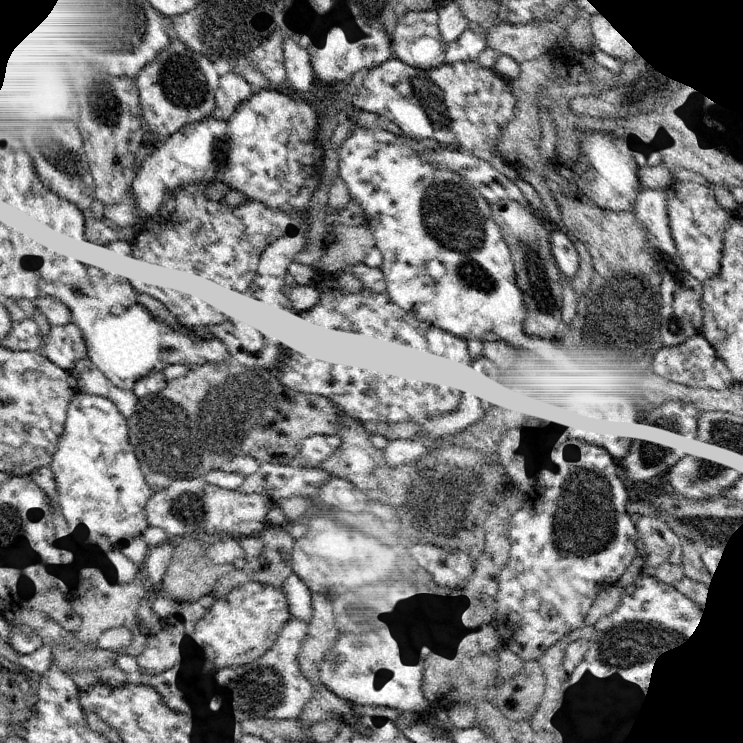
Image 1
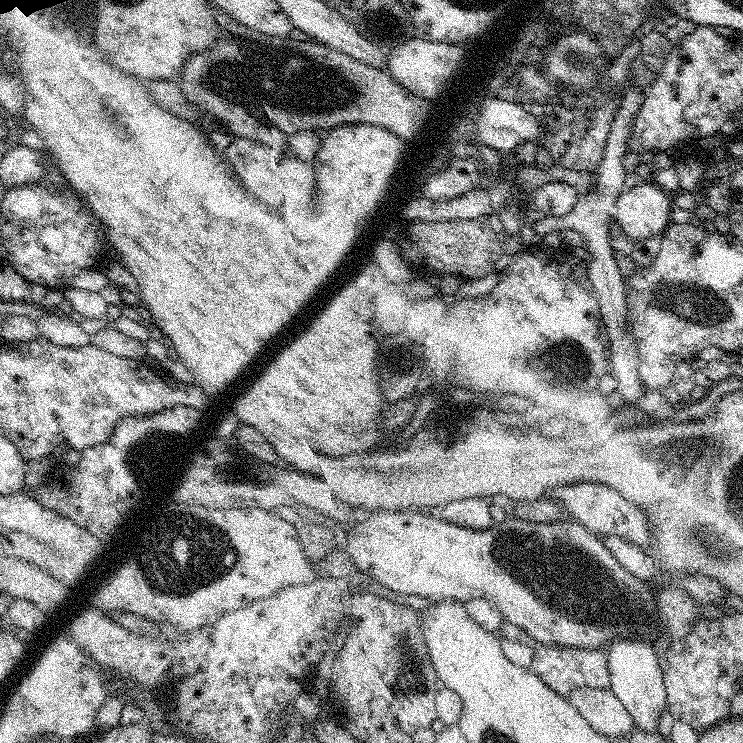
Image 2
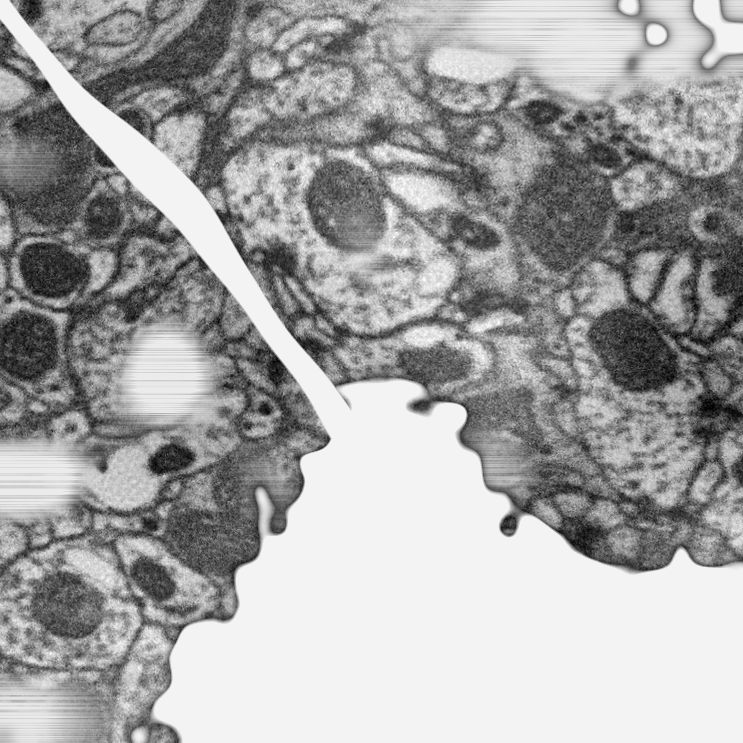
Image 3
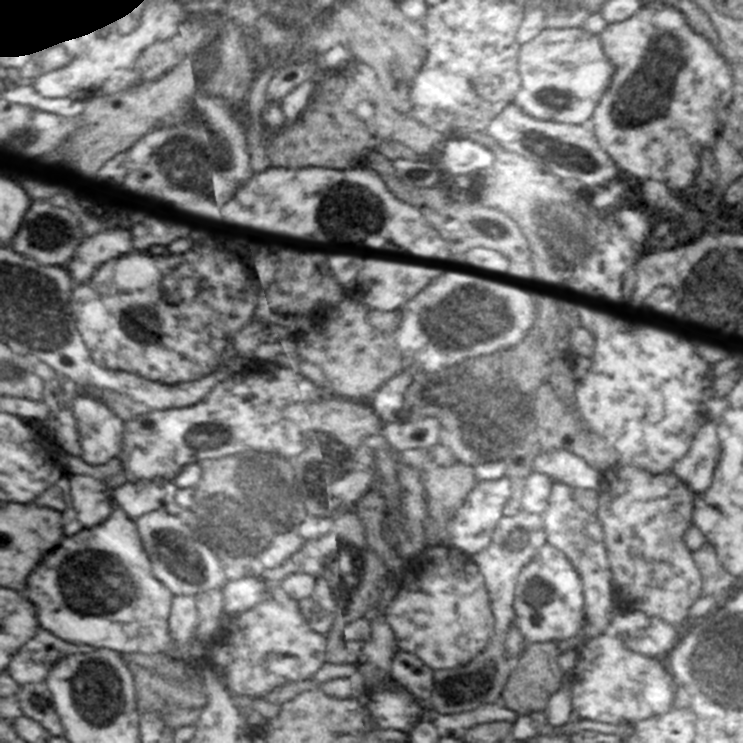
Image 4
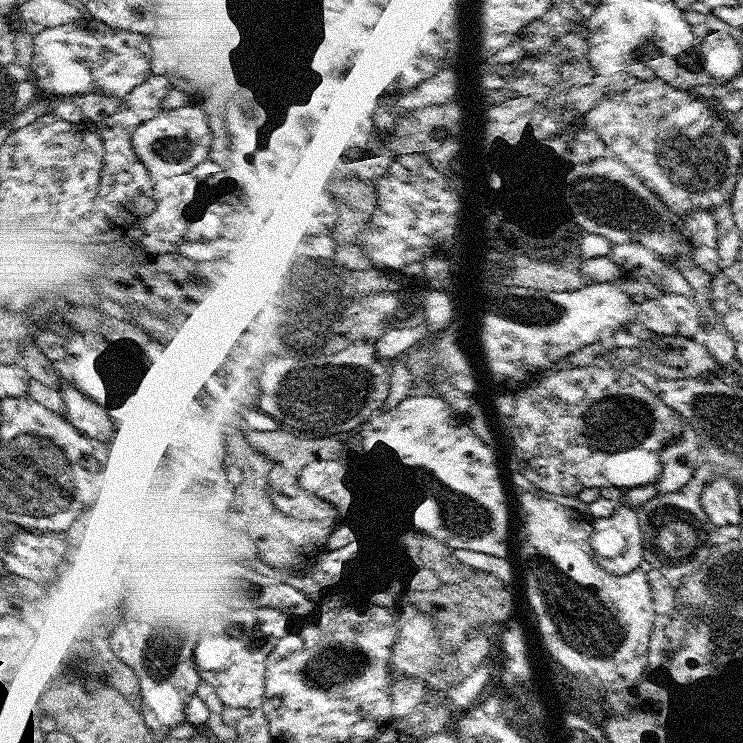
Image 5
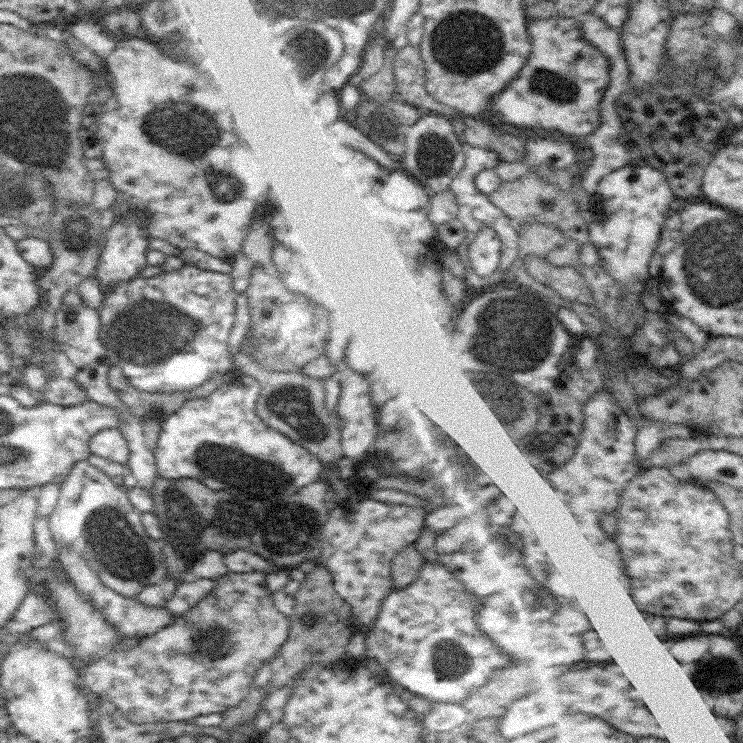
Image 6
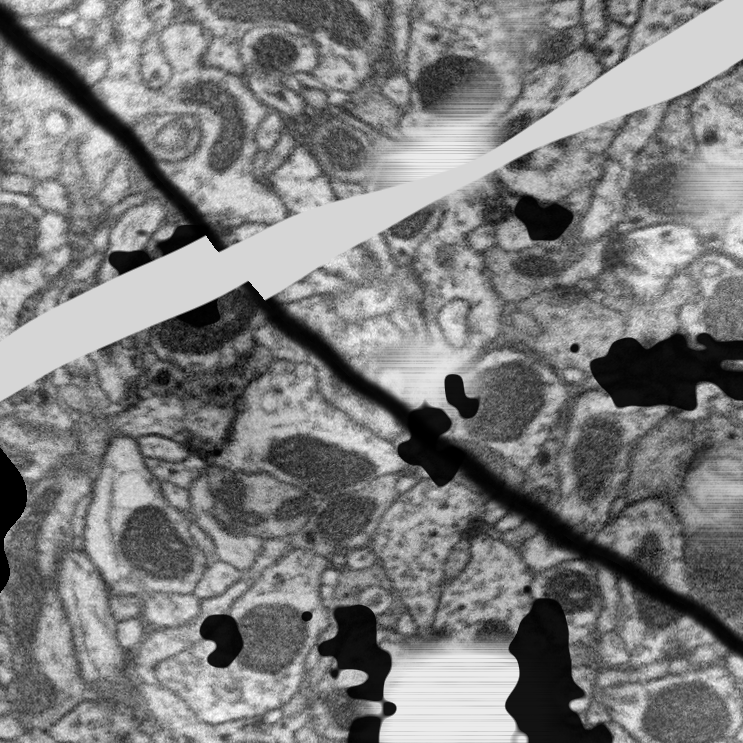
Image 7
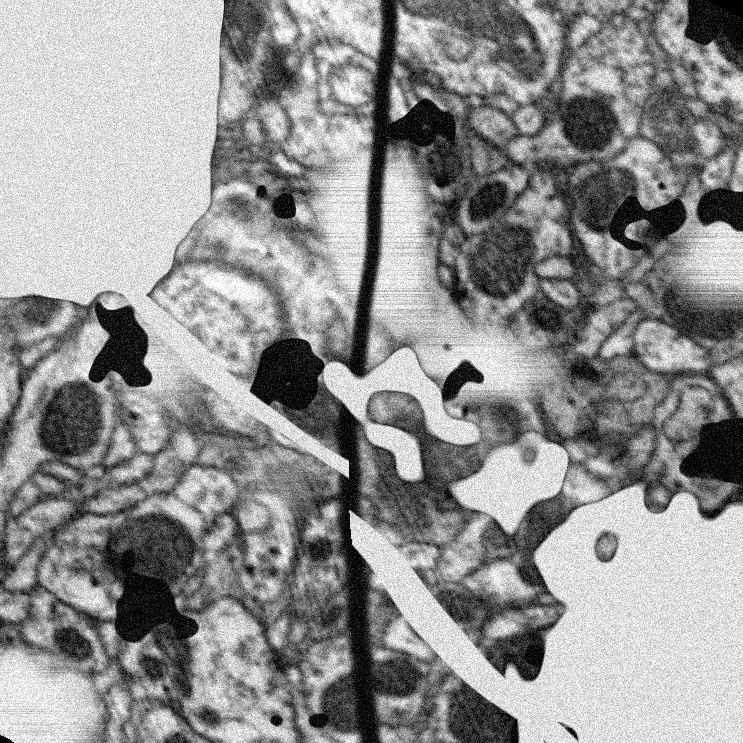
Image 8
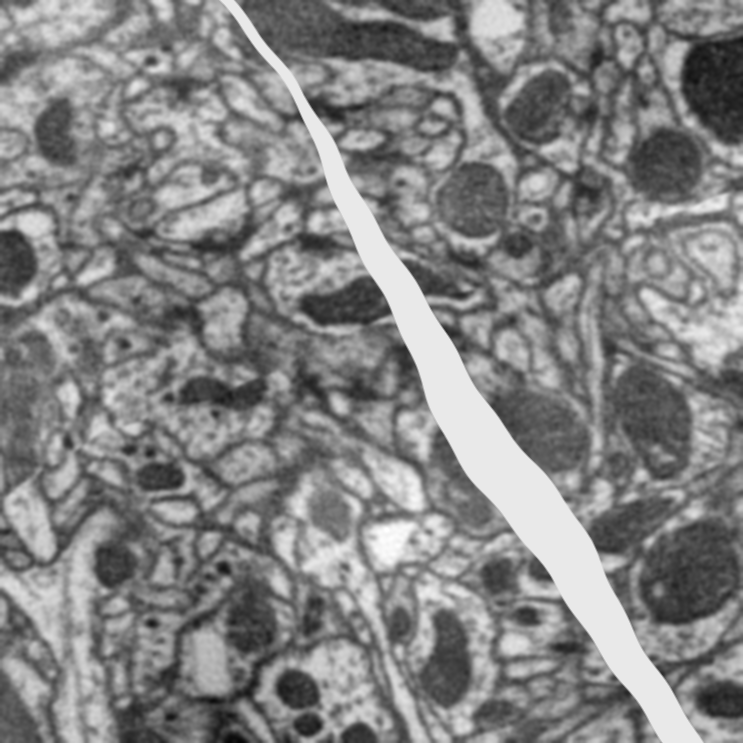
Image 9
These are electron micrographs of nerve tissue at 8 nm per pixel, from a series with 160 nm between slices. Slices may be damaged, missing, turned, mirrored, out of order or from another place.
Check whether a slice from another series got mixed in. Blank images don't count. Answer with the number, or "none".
2

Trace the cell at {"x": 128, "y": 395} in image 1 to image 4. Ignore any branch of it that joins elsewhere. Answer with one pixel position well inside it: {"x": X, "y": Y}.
{"x": 136, "y": 499}

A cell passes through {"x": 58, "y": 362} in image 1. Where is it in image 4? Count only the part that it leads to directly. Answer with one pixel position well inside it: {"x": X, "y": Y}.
{"x": 93, "y": 502}

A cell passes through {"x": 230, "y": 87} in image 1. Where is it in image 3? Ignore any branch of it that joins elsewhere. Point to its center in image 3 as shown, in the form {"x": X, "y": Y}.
{"x": 102, "y": 267}

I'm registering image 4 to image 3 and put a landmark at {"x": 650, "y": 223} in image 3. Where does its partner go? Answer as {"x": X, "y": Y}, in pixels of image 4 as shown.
{"x": 634, "y": 231}

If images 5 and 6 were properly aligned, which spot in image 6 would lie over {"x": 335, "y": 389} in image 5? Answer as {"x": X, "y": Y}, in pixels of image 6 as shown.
{"x": 487, "y": 337}

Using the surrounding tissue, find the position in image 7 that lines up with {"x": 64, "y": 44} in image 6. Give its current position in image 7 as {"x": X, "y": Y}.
{"x": 60, "y": 30}

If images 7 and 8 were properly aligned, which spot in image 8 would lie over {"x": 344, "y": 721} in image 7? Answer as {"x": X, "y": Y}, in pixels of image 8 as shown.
{"x": 171, "y": 680}

